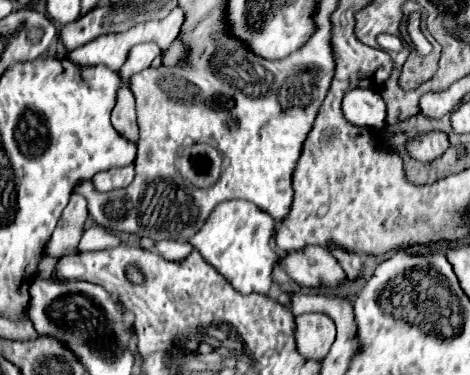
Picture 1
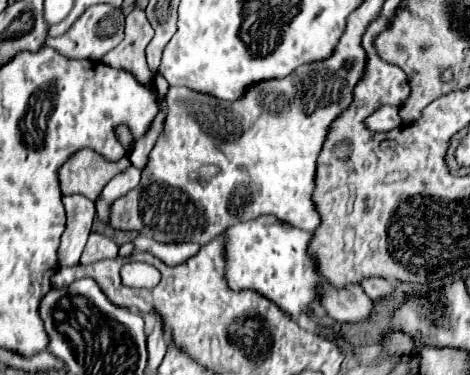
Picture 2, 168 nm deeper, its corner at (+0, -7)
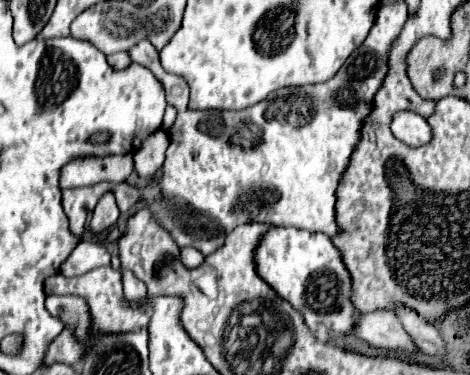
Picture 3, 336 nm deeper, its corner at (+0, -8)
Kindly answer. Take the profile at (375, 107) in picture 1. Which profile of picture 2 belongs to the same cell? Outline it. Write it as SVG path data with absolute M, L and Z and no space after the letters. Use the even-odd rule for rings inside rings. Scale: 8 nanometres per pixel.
M392 105L380 107L374 115L368 117L368 127L372 131L392 131L396 127L404 127L404 121L402 121L402 117L400 117L398 111L400 109L392 107Z

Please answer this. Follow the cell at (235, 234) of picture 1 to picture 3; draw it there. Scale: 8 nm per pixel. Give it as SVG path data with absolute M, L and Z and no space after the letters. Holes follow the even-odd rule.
M272 226L268 232L264 232L254 250L254 264L258 276L304 316L312 332L318 324L324 324L336 334L348 334L352 330L356 320L354 306L350 302L350 274L342 264L340 252L328 236L298 228Z

